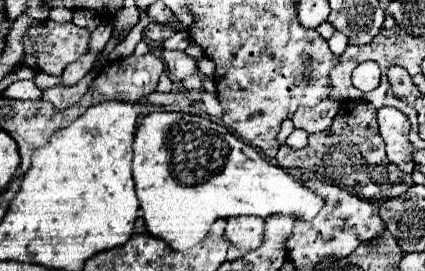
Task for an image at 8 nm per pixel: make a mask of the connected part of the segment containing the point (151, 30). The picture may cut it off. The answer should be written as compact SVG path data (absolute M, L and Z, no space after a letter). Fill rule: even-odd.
M152 22L152 24L148 24L148 26L144 28L144 34L146 34L146 38L148 38L148 40L164 42L166 38L170 38L170 36L174 34L174 30L170 30L170 28L166 28L166 26L160 26L160 24Z

